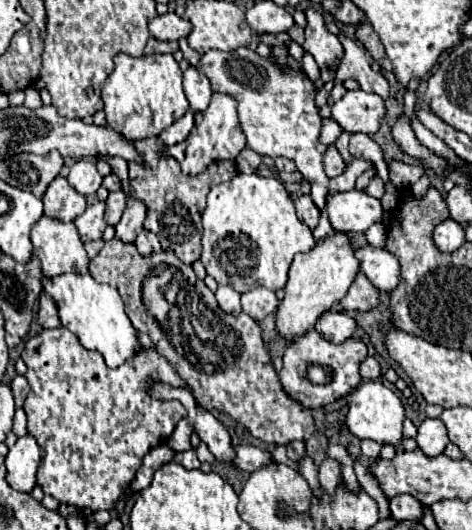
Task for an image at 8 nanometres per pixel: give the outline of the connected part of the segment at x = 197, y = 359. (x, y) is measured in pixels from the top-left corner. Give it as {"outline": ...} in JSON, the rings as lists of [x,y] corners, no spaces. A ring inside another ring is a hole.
{"outline":[[[110,239],[110,241],[106,241],[104,243],[104,247],[102,247],[102,251],[90,261],[90,275],[98,281],[98,283],[108,283],[108,285],[115,287],[118,289],[118,293],[120,293],[120,297],[122,297],[122,301],[124,301],[124,305],[126,305],[126,315],[130,317],[130,321],[132,321],[132,325],[140,331],[140,333],[148,333],[150,335],[150,339],[152,339],[152,343],[154,343],[154,347],[156,347],[156,351],[174,367],[174,371],[178,371],[178,375],[186,381],[186,385],[192,389],[192,393],[194,393],[194,397],[198,399],[198,403],[204,407],[204,409],[208,409],[208,411],[212,411],[212,409],[218,409],[218,411],[222,411],[222,413],[228,413],[230,417],[234,417],[236,421],[240,421],[248,431],[250,431],[250,435],[254,435],[254,437],[258,437],[260,441],[264,441],[264,443],[276,443],[276,445],[288,445],[290,441],[294,441],[294,439],[300,439],[300,441],[308,441],[310,437],[312,437],[312,433],[314,433],[314,419],[312,419],[312,415],[310,415],[310,411],[308,409],[304,409],[298,401],[294,401],[294,399],[290,399],[286,393],[284,393],[284,389],[282,389],[282,385],[280,385],[280,381],[278,381],[278,373],[274,371],[274,367],[272,367],[272,361],[270,361],[270,355],[268,355],[268,351],[266,351],[266,347],[264,347],[264,341],[262,341],[262,329],[260,329],[260,325],[252,319],[252,317],[248,317],[248,315],[244,315],[244,313],[240,313],[238,317],[234,317],[234,315],[226,315],[220,307],[218,307],[218,303],[216,303],[216,297],[214,297],[214,293],[204,285],[204,281],[200,281],[196,275],[194,275],[194,271],[192,271],[192,267],[188,267],[188,265],[184,265],[184,263],[180,263],[178,259],[176,259],[176,263],[164,263],[166,265],[166,269],[162,269],[162,267],[156,267],[154,263],[150,263],[150,259],[148,257],[142,257],[140,253],[138,253],[138,249],[134,247],[134,245],[126,245],[126,243],[122,243],[120,239]],[[152,267],[154,269],[160,269],[162,271],[162,279],[166,281],[162,287],[160,287],[160,297],[162,297],[162,301],[158,303],[158,309],[156,309],[156,297],[154,297],[154,303],[152,303],[152,299],[150,299],[150,295],[148,295],[148,283],[144,283],[144,279],[152,273]]]}

